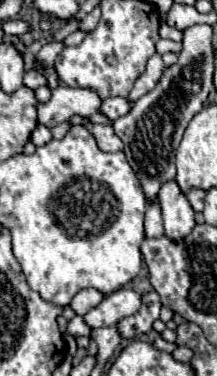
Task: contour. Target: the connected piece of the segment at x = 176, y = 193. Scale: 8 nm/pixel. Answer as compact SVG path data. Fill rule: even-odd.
M175 180L163 182L159 190L159 204L163 212L167 238L183 240L187 234L191 234L195 226L195 212Z

